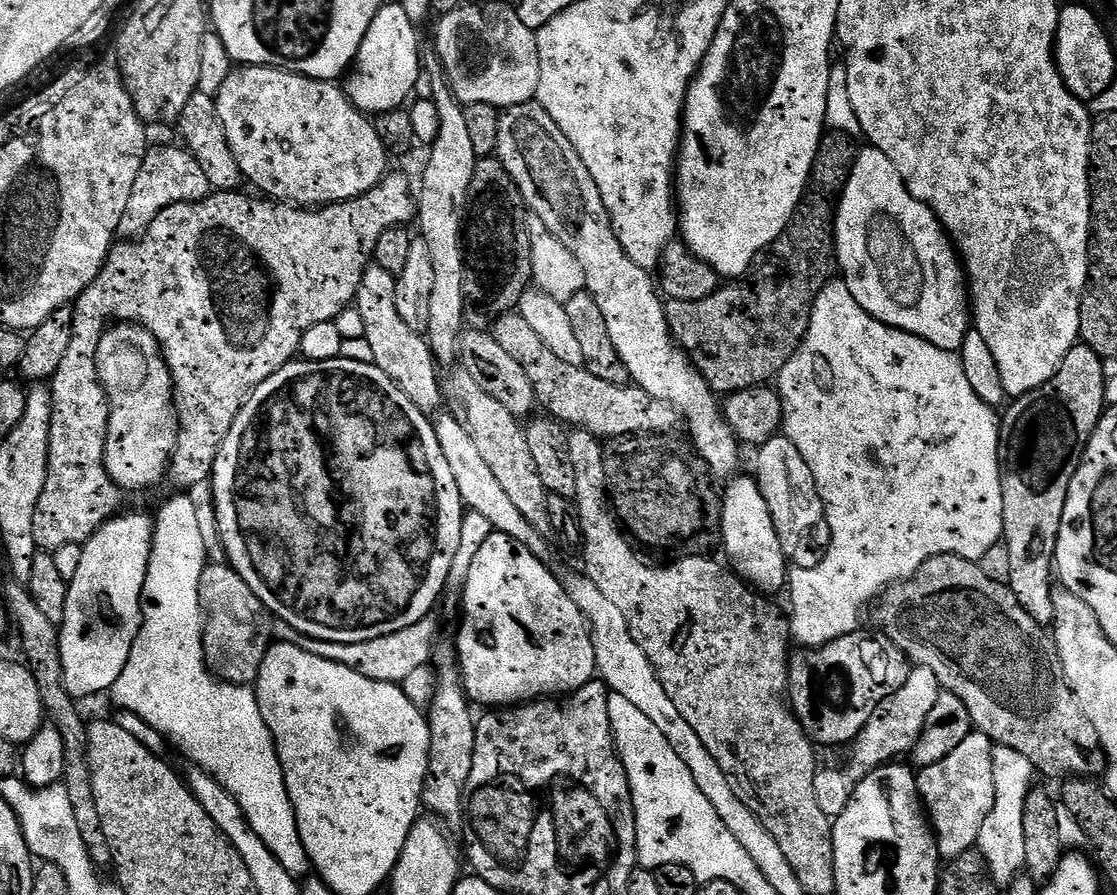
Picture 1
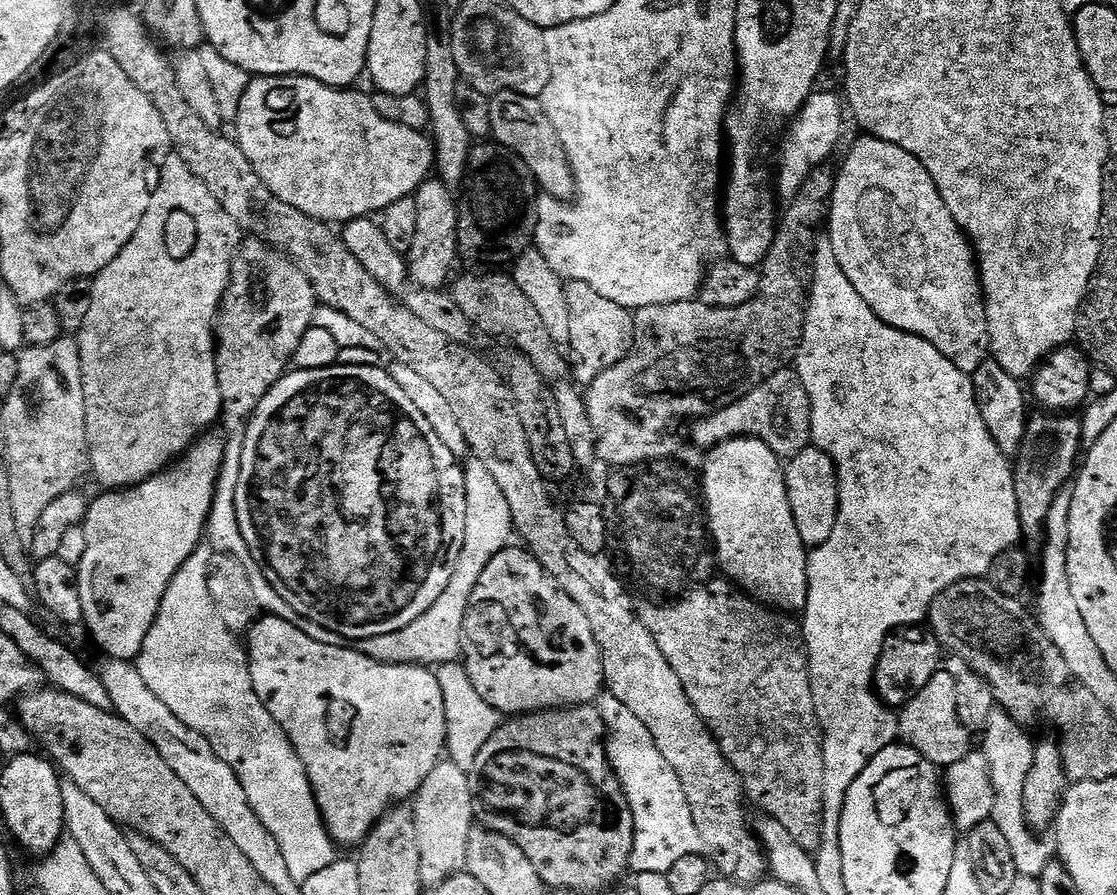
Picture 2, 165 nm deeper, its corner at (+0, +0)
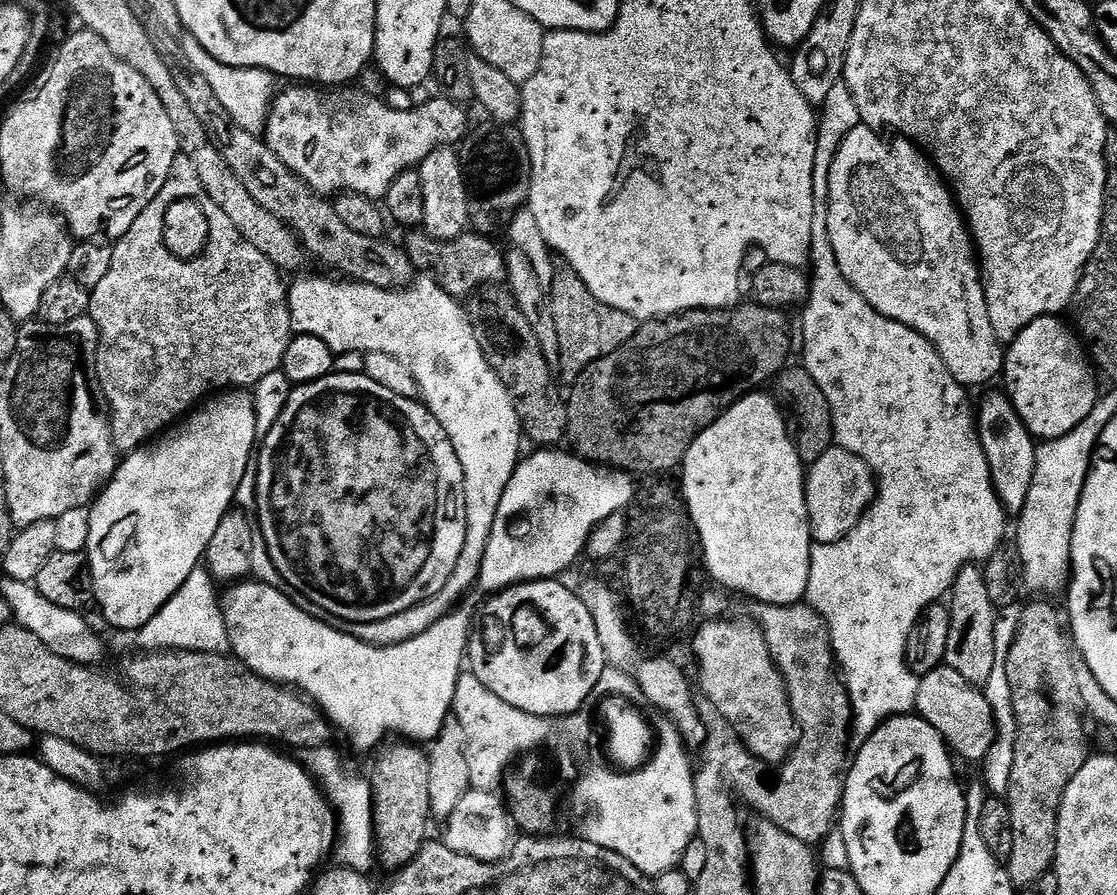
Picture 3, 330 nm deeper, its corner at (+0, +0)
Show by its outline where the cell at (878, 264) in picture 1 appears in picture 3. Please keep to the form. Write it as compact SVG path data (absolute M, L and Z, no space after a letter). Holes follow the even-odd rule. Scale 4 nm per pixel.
M859 127L850 130L846 136L846 142L838 148L838 154L834 156L834 166L830 166L830 194L828 195L828 229L830 230L830 242L834 242L834 254L838 258L838 266L842 274L886 318L890 318L899 324L905 324L907 328L914 329L918 334L922 334L938 350L946 370L954 374L954 378L965 389L973 390L979 384L988 384L992 379L999 377L1004 371L1004 361L1006 359L1005 349L1002 341L994 334L994 326L990 326L990 314L986 306L986 294L980 281L980 265L974 247L971 231L945 181L939 172L936 171L931 160L925 153L921 152L911 140L903 138L893 139L893 144L888 140L883 140L881 133L875 128Z

